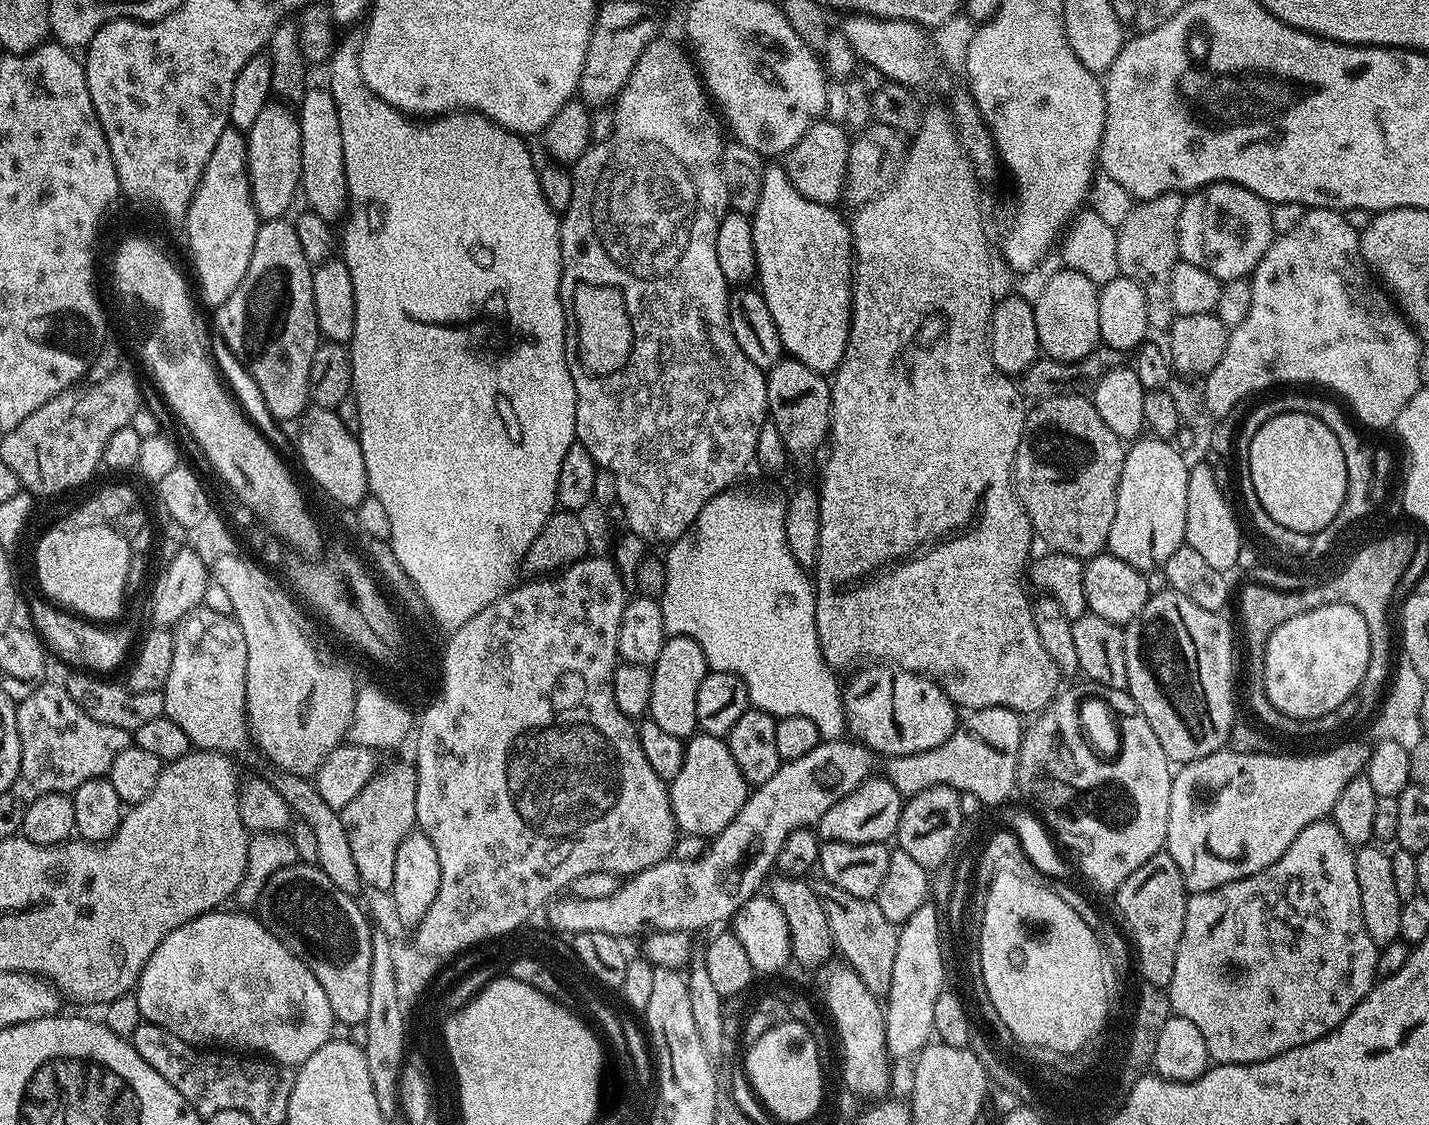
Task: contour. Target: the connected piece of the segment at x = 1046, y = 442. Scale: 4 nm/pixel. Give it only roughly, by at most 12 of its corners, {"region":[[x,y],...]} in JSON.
{"region":[[1084,394],[1024,418],[1014,487],[1032,531],[1108,547],[1125,445]]}

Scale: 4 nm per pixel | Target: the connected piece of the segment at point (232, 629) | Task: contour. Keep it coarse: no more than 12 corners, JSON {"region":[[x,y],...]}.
{"region":[[205,606],[174,625],[164,715],[202,752],[250,744],[246,634]]}

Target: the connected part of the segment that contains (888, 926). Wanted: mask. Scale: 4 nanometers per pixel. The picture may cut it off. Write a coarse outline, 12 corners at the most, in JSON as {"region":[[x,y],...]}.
{"region":[[814,887],[835,951],[887,997],[898,928],[875,899]]}

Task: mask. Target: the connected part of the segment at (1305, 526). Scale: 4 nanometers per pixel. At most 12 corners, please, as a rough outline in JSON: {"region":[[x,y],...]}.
{"region":[[1280,413],[1246,475],[1266,514],[1313,534],[1348,497],[1330,426]]}

